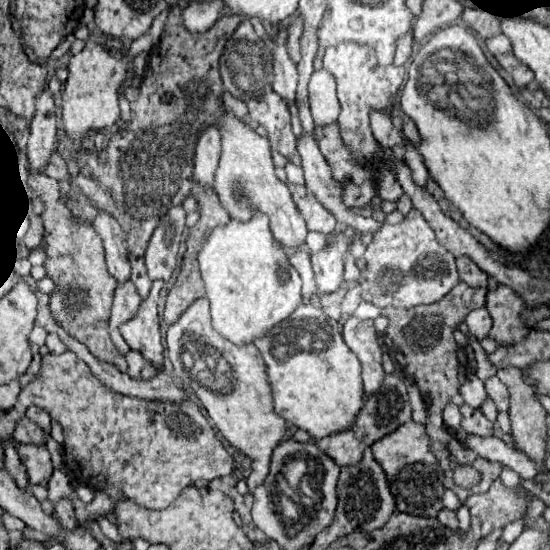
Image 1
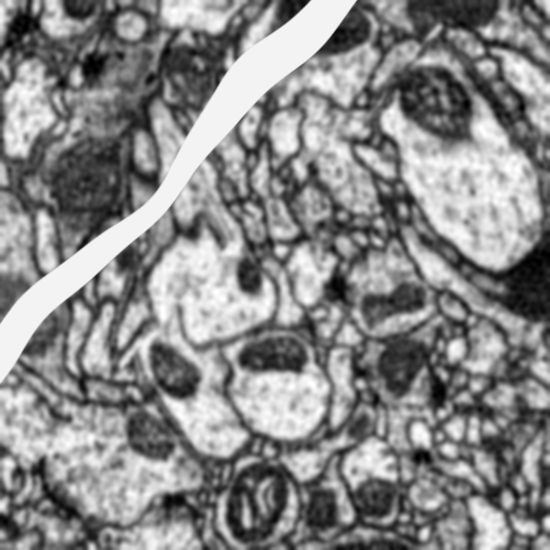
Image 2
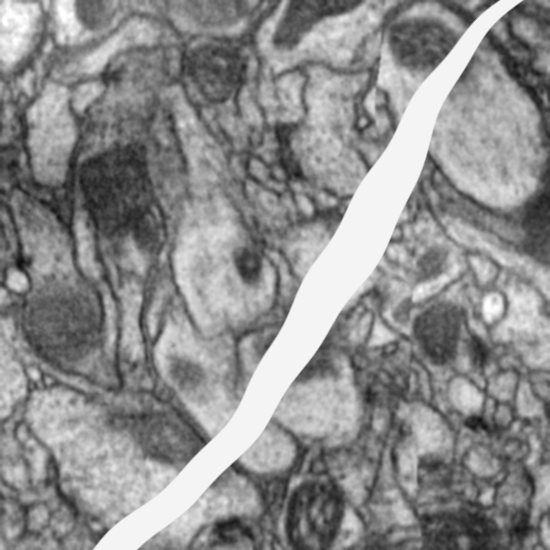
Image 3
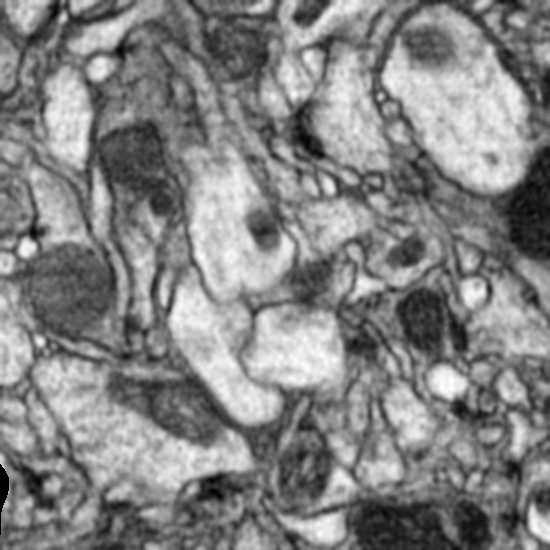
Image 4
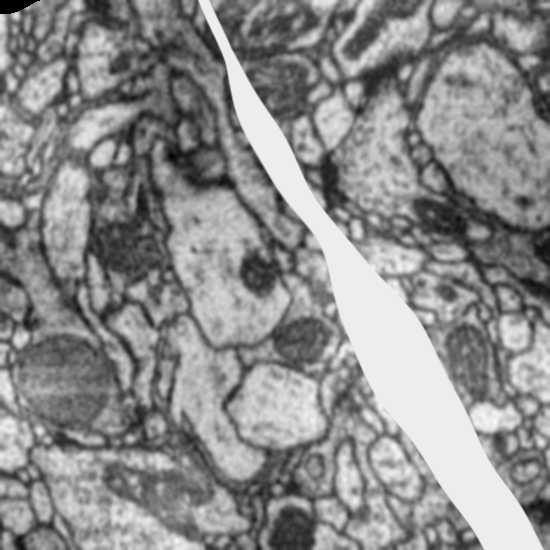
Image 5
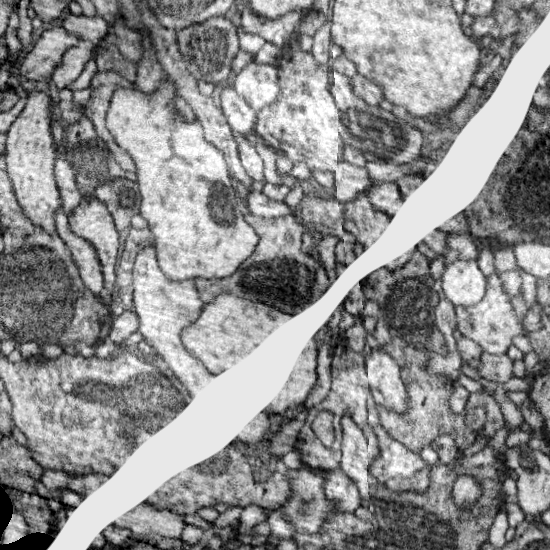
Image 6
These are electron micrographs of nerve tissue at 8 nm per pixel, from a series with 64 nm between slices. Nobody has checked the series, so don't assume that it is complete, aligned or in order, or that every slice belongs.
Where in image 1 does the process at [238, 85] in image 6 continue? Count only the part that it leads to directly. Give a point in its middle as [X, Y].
[368, 5]

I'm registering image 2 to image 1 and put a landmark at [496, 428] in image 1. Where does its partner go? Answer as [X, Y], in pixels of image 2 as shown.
[463, 451]

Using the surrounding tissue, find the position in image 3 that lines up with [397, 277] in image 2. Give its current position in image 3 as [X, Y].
[426, 241]

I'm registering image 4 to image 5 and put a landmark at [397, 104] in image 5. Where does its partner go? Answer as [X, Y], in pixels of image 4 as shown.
[357, 67]

